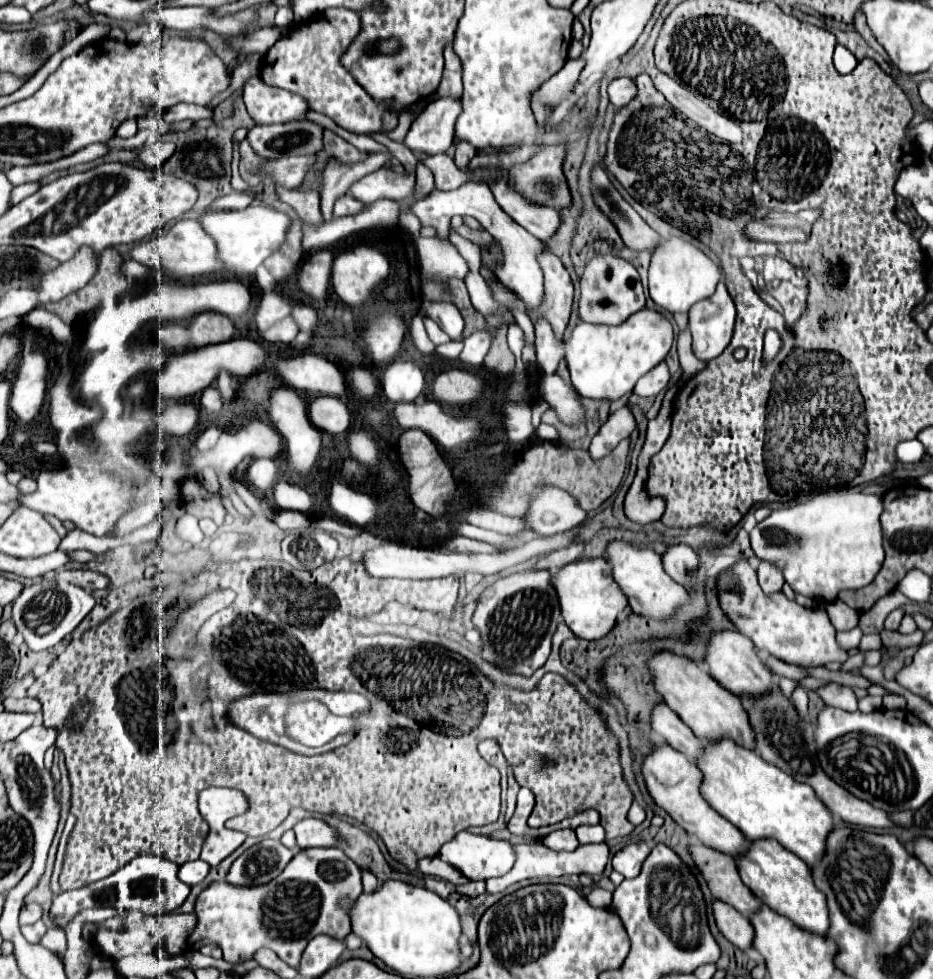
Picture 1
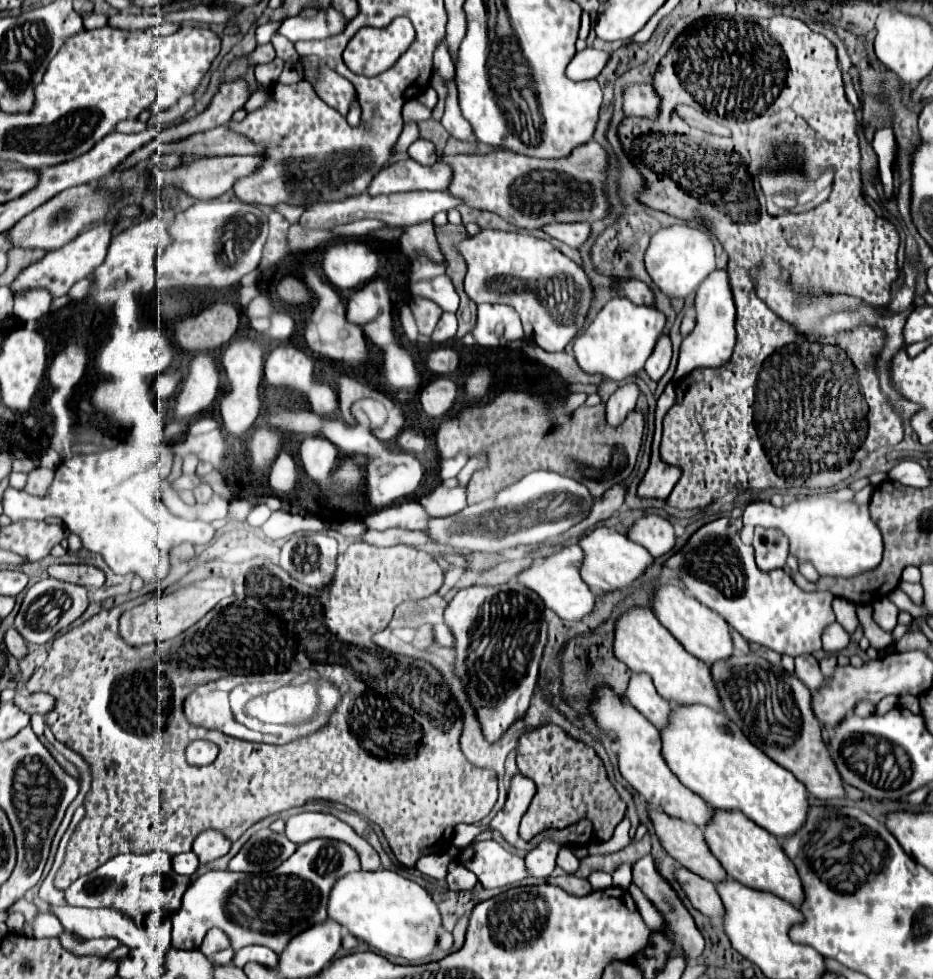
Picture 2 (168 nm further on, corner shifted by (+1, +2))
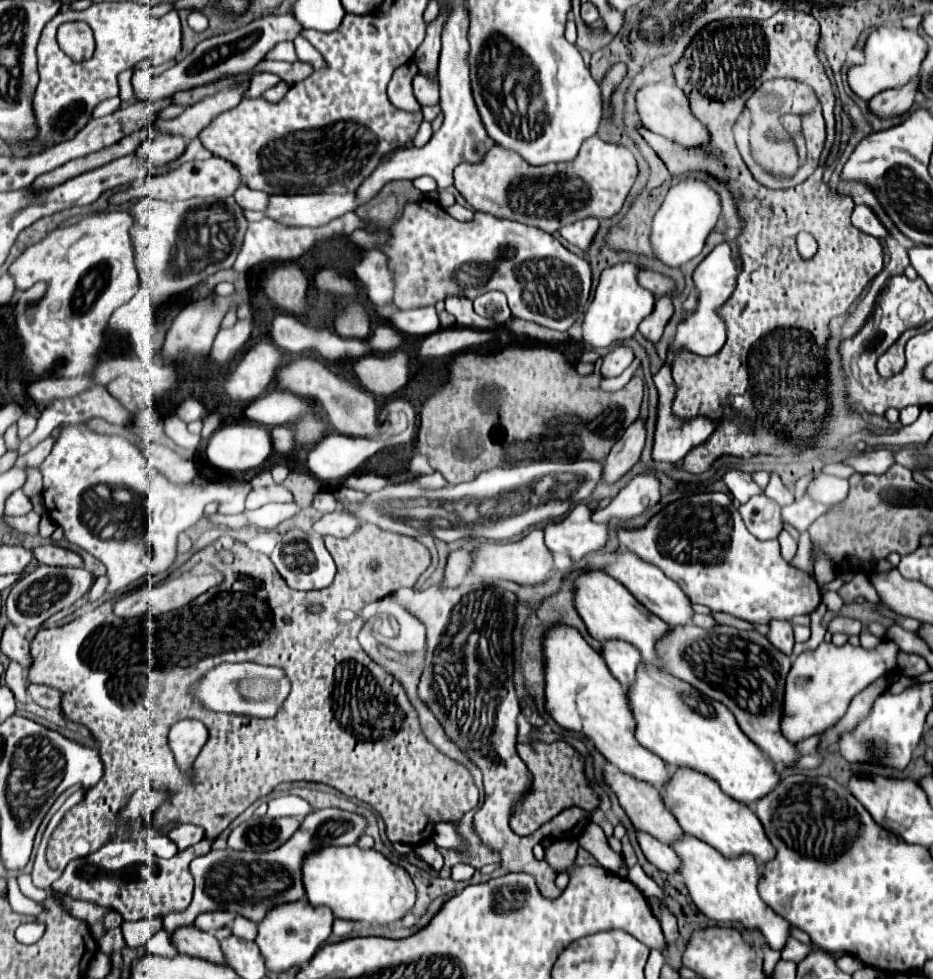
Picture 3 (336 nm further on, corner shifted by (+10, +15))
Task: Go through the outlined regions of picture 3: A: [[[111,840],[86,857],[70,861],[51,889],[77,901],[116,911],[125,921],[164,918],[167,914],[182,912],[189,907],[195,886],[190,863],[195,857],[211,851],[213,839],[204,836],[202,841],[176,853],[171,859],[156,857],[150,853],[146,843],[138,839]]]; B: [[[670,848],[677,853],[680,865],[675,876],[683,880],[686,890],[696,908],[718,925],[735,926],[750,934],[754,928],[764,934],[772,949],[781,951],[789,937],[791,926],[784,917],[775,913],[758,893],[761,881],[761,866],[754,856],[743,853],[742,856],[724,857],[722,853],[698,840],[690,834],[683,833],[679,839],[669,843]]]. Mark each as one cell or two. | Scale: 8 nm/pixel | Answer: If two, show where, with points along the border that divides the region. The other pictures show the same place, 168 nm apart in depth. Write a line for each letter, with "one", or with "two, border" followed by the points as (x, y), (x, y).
A: one
B: one

